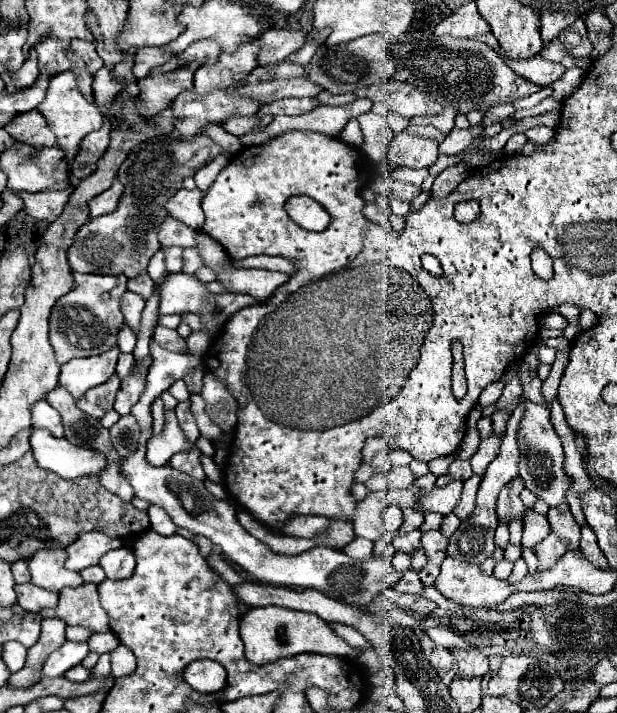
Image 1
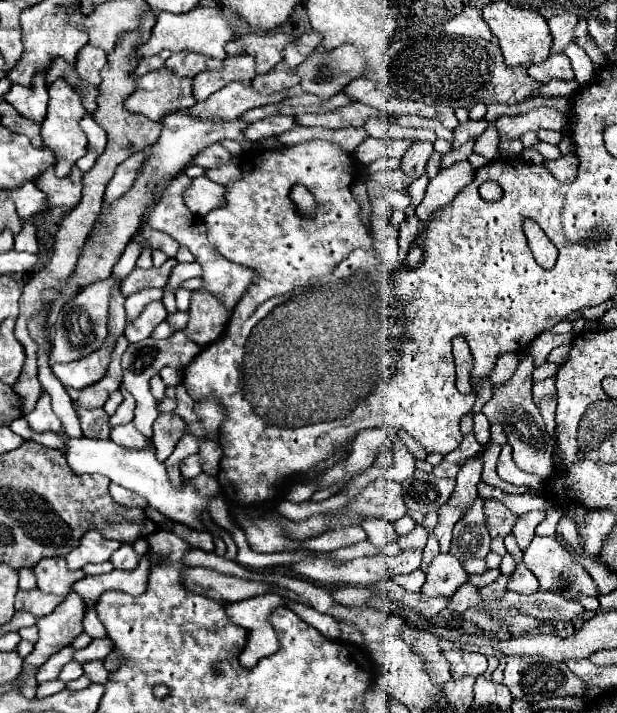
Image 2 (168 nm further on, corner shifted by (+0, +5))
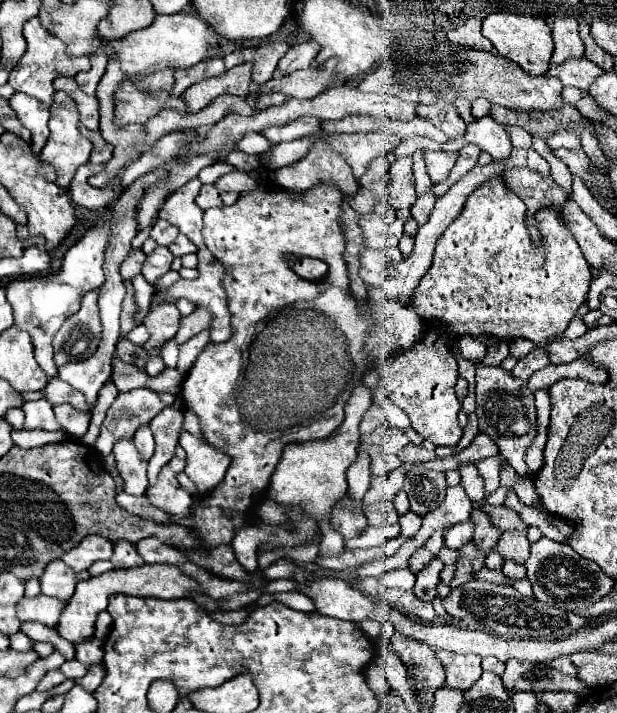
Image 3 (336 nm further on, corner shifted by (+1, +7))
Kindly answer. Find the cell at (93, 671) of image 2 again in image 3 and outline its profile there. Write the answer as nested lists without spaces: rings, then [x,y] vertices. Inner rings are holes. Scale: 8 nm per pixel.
[[[98,663],[98,665],[92,665],[92,667],[88,669],[86,677],[78,679],[76,683],[78,683],[80,687],[84,687],[86,691],[90,691],[90,693],[92,693],[92,691],[102,683],[104,675],[106,675],[106,669],[104,669],[104,665],[102,665],[102,663]]]

